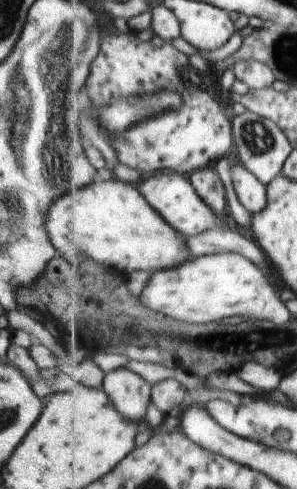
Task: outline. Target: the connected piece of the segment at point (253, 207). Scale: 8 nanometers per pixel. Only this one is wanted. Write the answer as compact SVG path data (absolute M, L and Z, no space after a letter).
M240 161L239 167L235 167L232 171L232 178L238 201L251 215L258 214L267 207L268 187Z

